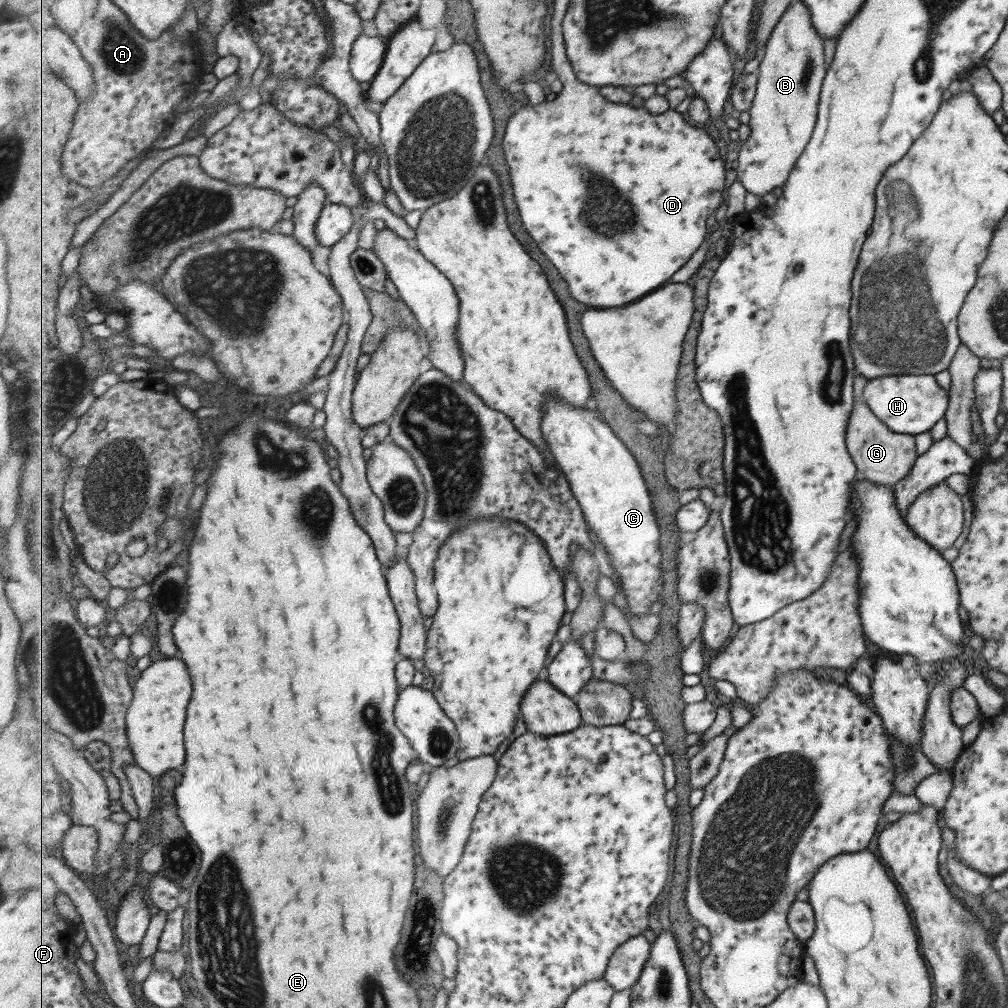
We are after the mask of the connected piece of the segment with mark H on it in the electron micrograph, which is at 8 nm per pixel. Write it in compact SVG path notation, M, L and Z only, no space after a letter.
M889 375L867 380L862 389L861 399L867 404L874 416L887 426L891 432L915 435L927 432L939 418L944 418L944 412L947 410L948 405L947 396L945 389L937 385L933 375Z

